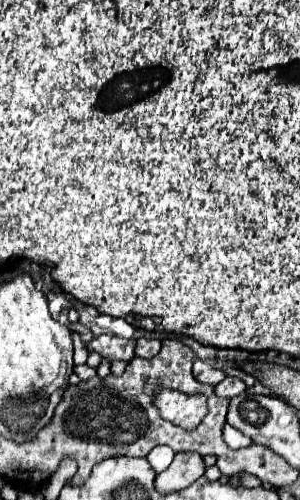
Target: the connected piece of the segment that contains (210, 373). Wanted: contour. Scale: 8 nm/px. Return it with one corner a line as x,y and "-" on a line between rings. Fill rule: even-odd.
196,359
194,361
194,379
206,385
216,385
226,377
226,373
222,369
216,369
212,361
202,361

